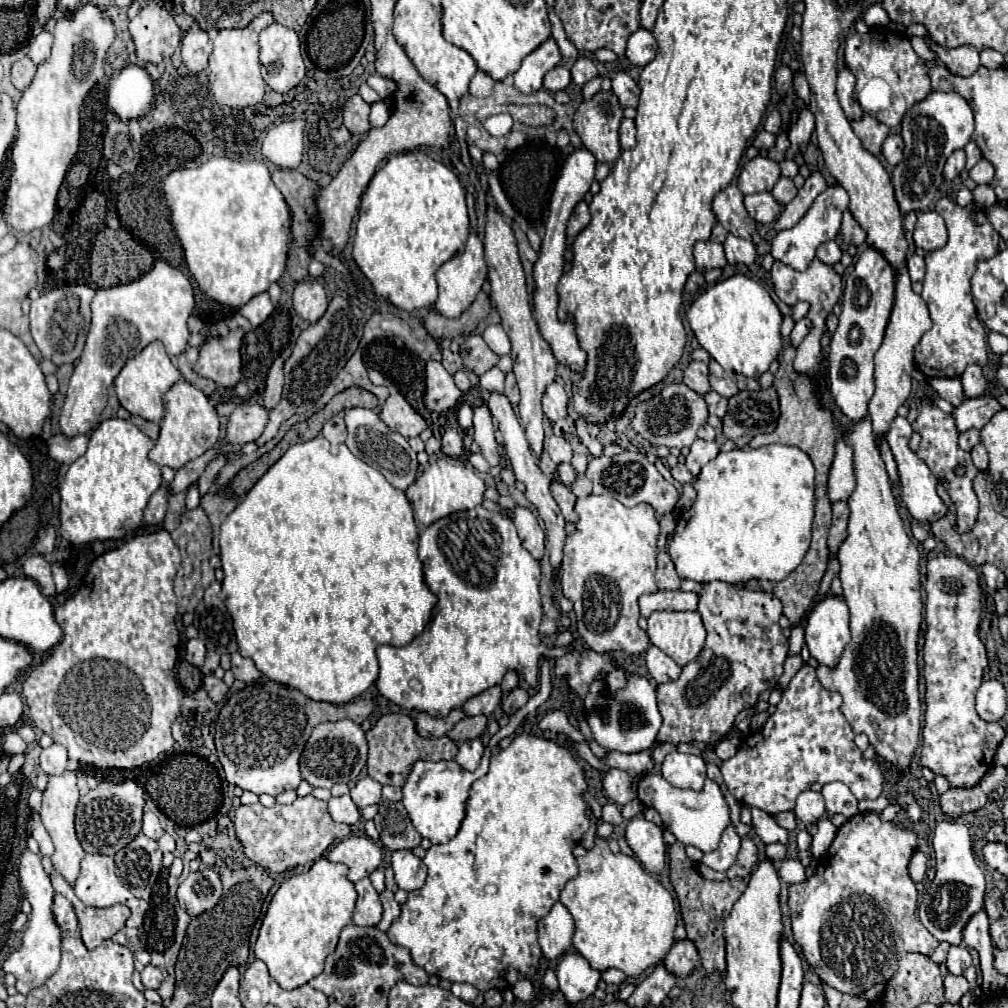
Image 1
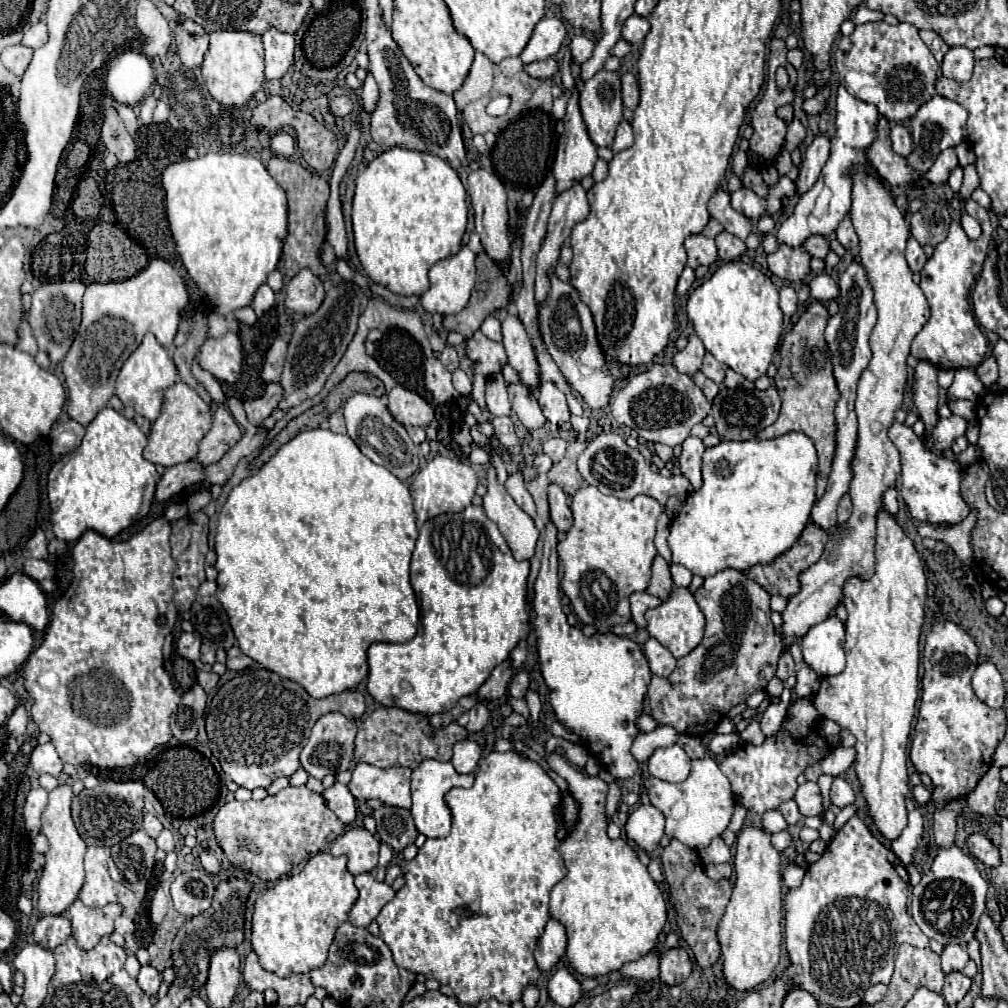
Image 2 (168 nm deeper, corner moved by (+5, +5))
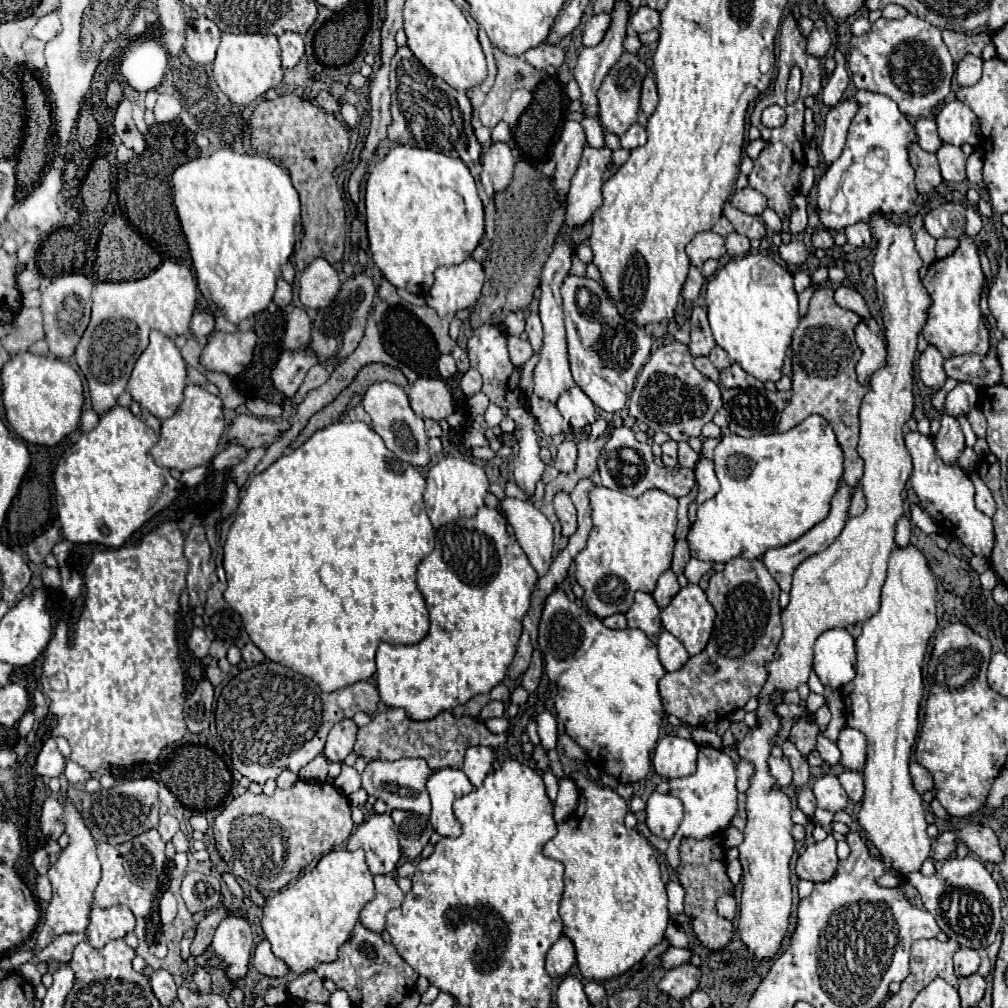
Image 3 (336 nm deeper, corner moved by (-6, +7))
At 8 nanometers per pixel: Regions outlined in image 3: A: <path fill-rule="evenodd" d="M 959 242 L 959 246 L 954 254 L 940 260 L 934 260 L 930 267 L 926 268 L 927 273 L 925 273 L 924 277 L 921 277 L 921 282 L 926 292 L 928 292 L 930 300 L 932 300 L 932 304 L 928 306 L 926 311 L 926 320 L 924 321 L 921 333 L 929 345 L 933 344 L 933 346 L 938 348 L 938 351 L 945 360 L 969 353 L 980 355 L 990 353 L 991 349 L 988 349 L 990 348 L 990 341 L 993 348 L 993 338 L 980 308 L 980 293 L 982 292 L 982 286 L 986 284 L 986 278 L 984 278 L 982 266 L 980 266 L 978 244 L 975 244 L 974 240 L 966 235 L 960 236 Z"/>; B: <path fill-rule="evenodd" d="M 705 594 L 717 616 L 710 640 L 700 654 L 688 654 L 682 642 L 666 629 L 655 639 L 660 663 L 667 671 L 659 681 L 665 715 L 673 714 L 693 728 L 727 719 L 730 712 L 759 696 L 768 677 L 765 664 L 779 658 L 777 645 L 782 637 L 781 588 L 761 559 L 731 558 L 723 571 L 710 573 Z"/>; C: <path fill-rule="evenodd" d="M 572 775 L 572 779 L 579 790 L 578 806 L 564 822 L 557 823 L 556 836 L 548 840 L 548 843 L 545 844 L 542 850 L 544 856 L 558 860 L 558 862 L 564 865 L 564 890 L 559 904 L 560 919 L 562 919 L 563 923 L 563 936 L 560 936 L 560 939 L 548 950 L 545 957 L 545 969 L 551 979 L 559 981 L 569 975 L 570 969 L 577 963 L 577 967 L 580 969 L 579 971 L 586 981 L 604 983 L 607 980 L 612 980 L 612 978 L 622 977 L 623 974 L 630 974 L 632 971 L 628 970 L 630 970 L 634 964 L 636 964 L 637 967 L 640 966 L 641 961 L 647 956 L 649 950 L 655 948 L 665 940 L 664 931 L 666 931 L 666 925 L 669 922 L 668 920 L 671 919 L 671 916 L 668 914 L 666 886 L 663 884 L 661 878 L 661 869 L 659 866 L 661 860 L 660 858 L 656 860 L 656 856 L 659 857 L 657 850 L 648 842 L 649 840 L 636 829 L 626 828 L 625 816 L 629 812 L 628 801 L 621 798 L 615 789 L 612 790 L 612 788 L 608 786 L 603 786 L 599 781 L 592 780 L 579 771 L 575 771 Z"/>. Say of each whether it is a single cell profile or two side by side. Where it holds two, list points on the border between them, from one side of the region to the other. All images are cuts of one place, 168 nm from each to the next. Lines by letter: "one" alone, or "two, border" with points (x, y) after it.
A: one
B: two, border (690, 655), (678, 669), (667, 672)
C: two, border (563, 935), (569, 939), (573, 946), (576, 962)

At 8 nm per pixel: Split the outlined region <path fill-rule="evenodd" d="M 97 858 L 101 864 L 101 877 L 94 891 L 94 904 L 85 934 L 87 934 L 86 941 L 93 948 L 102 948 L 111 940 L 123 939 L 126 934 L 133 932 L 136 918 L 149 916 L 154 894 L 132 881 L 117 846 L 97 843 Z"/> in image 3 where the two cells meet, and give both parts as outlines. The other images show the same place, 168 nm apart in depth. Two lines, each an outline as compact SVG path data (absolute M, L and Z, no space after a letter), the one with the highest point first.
M97 843L101 877L94 891L93 903L105 909L128 906L136 918L148 917L153 906L153 893L132 881L117 846Z
M93 904L85 931L86 941L93 948L102 948L111 940L123 939L134 931L135 926L136 917L128 906L116 905L102 909Z

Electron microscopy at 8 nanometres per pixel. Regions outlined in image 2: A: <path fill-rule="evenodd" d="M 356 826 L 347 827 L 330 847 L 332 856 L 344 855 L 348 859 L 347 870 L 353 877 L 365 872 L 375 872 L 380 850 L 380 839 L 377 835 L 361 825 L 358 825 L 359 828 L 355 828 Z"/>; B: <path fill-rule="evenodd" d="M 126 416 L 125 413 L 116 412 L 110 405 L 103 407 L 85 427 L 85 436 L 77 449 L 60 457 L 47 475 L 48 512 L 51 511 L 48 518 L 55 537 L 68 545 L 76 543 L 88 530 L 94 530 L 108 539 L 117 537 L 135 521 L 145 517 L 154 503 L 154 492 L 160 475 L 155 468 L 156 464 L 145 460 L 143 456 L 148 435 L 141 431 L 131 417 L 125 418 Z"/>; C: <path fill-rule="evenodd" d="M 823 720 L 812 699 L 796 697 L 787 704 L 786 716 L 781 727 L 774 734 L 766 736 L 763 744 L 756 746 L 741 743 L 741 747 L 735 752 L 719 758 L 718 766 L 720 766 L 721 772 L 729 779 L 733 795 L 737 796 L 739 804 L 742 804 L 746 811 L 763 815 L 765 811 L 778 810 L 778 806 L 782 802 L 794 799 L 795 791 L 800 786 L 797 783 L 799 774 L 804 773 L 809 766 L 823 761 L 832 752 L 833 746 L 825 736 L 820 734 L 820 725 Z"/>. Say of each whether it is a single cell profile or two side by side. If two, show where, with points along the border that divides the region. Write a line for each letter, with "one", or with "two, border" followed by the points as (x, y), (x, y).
A: one
B: one
C: one

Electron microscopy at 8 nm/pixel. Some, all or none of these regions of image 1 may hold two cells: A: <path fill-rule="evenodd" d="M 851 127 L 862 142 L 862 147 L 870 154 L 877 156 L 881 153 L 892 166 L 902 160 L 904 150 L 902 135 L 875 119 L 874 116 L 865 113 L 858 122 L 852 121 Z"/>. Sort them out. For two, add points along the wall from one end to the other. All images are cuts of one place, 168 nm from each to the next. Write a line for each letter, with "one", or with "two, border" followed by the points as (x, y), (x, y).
A: two, border (893, 130), (884, 139), (881, 152)

